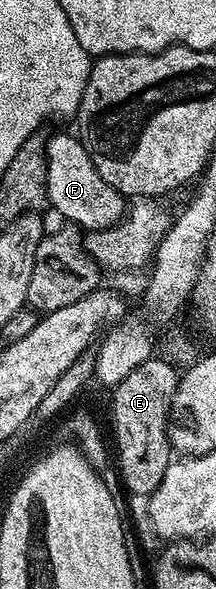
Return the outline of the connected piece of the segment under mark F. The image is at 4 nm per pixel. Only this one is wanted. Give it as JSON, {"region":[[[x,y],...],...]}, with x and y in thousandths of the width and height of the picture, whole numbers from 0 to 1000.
{"region":[[[352,228],[227,229],[208,246],[218,277],[218,307],[208,334],[231,353],[250,351],[301,375],[352,380],[398,394],[472,392],[523,385],[579,367],[588,357],[583,333],[546,328],[477,301],[421,273],[394,248]]]}

